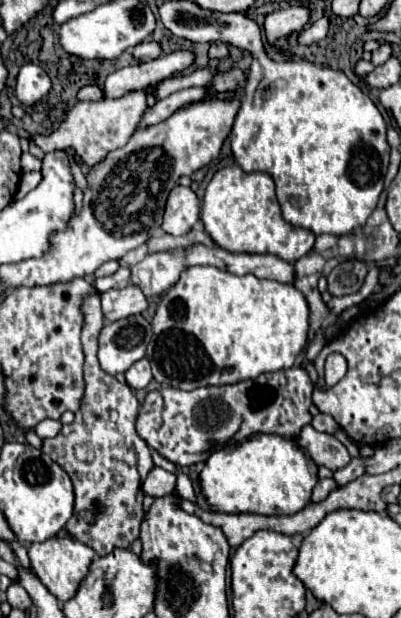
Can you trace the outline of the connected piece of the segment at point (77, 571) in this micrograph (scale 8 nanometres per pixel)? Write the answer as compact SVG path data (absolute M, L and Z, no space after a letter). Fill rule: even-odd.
M54 536L46 542L34 542L28 550L28 556L30 556L30 562L32 562L32 568L36 572L36 576L40 578L40 582L60 600L60 602L66 602L70 600L76 592L78 592L78 586L82 582L82 578L88 574L88 566L94 558L94 550L88 548L86 544L78 542L76 538L70 538L70 536Z

